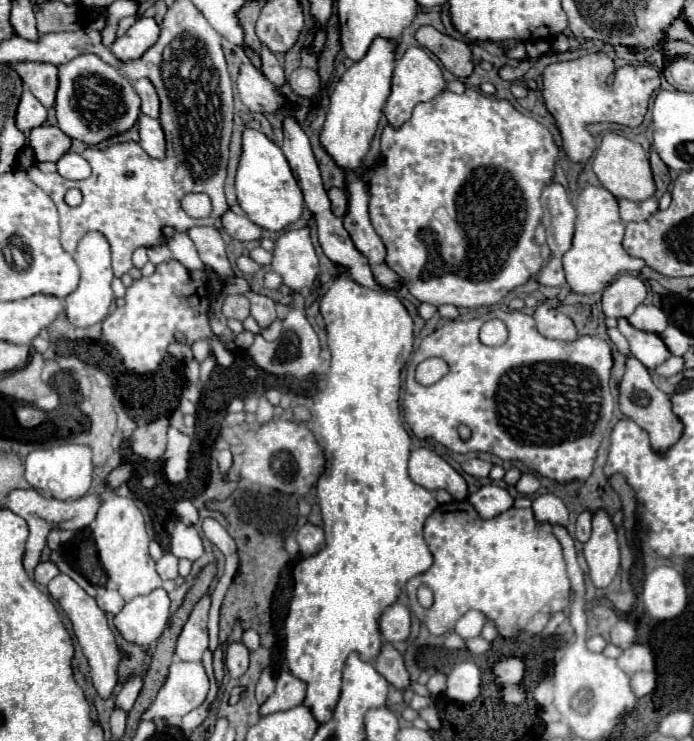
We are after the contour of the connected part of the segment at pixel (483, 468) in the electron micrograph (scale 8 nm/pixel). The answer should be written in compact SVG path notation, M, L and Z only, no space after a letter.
M472 458L472 460L466 460L462 464L462 470L474 478L486 478L488 472L492 468L492 462L488 460L480 460L480 458Z

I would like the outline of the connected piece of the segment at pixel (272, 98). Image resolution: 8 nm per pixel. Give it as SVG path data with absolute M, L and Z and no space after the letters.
M242 64L240 74L236 80L238 96L252 112L276 112L282 106L282 94L280 90L262 76L252 64Z

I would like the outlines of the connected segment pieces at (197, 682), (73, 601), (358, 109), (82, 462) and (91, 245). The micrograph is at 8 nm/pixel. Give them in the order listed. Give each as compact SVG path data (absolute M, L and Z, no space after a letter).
M172 662L164 686L142 714L142 720L164 722L170 718L182 718L206 700L208 690L210 680L202 662Z
M58 574L56 578L52 578L50 584L48 584L48 592L50 592L50 596L54 600L58 600L64 614L70 618L70 622L74 626L76 640L78 640L78 644L82 648L82 654L88 660L92 682L94 682L94 688L96 688L98 696L100 698L110 698L112 692L114 692L114 686L118 684L118 664L126 658L126 654L116 644L116 634L114 634L114 630L110 628L108 620L106 620L106 612L96 604L96 600L90 594L86 594L66 574Z
M376 38L366 56L358 62L354 62L338 80L334 94L330 96L330 108L326 114L324 130L320 134L320 142L326 148L326 152L338 162L344 170L356 170L374 138L374 132L378 128L384 104L390 96L390 78L394 70L394 54L396 54L398 42L390 38Z
M64 444L36 450L26 456L26 480L32 488L42 490L58 500L82 498L92 482L92 448L86 444Z
M88 232L80 240L80 244L78 244L74 260L76 260L78 268L80 268L80 284L66 298L66 316L68 316L68 320L74 326L86 328L86 326L102 322L108 316L110 304L114 300L114 292L112 292L114 272L112 272L112 264L110 264L110 244L104 238L104 234L100 234L100 232Z

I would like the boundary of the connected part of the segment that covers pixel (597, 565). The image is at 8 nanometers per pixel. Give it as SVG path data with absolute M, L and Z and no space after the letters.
M600 510L592 518L592 536L584 544L584 558L590 566L590 580L598 588L606 588L620 566L618 536L610 516Z

